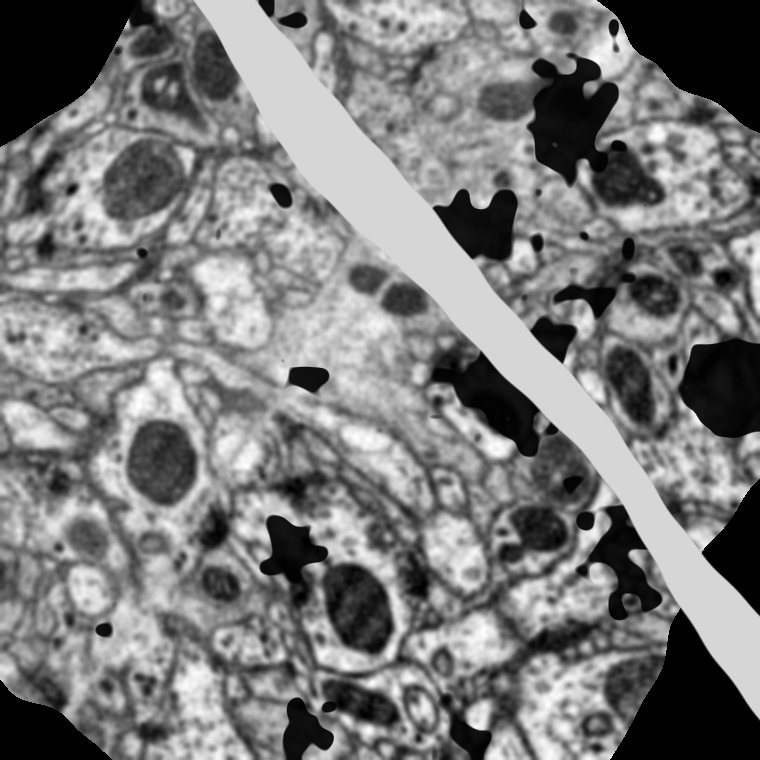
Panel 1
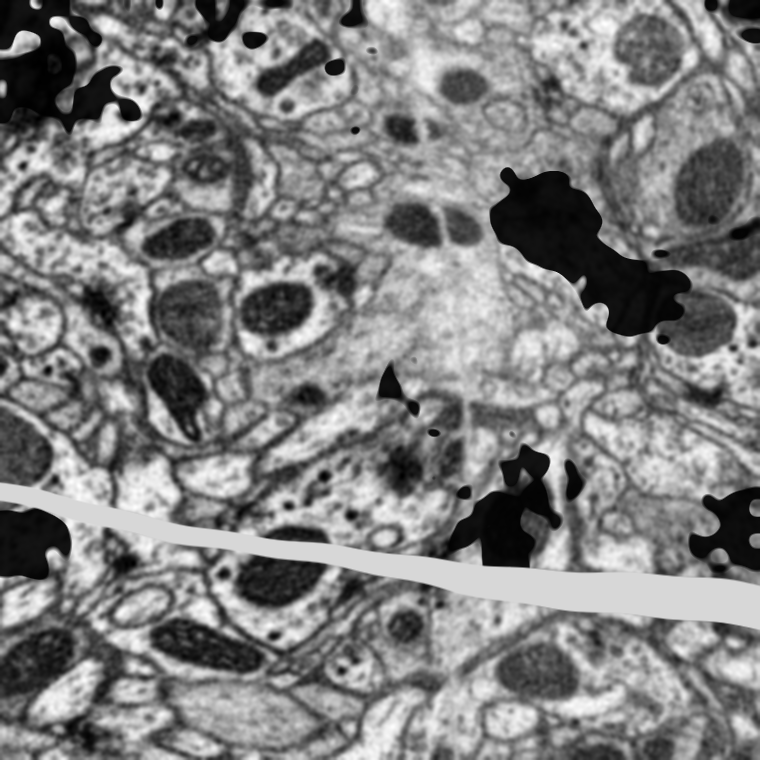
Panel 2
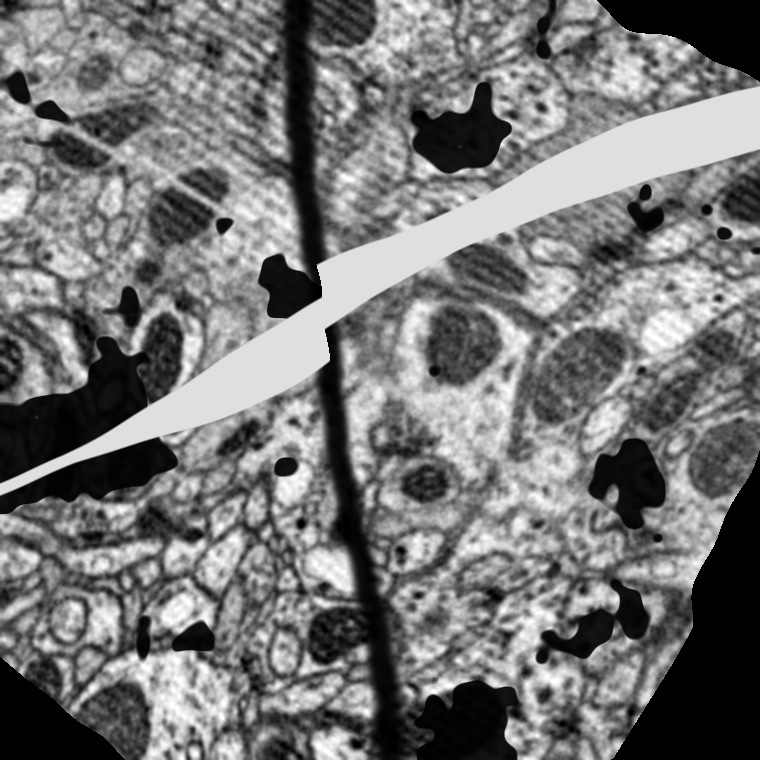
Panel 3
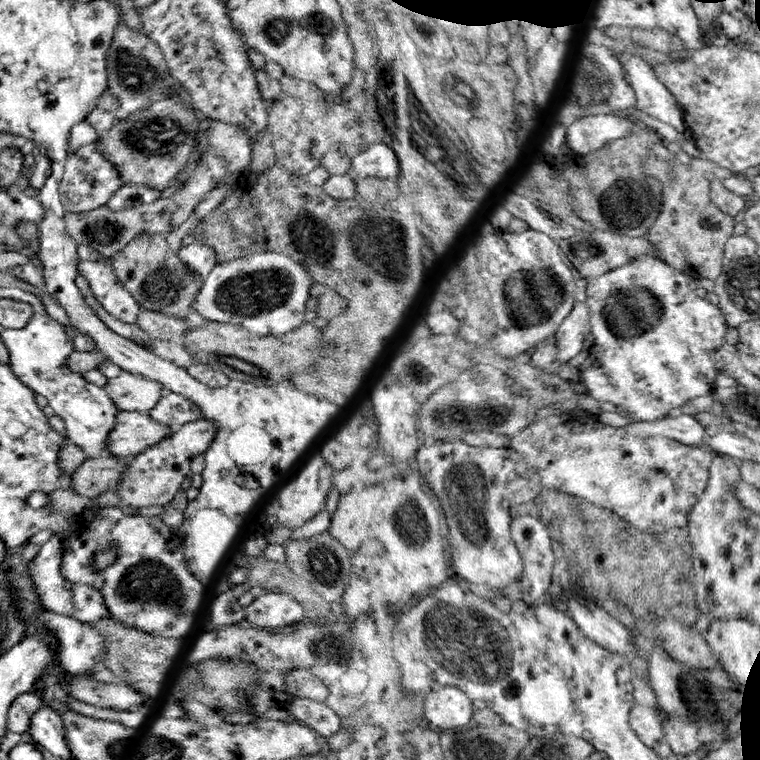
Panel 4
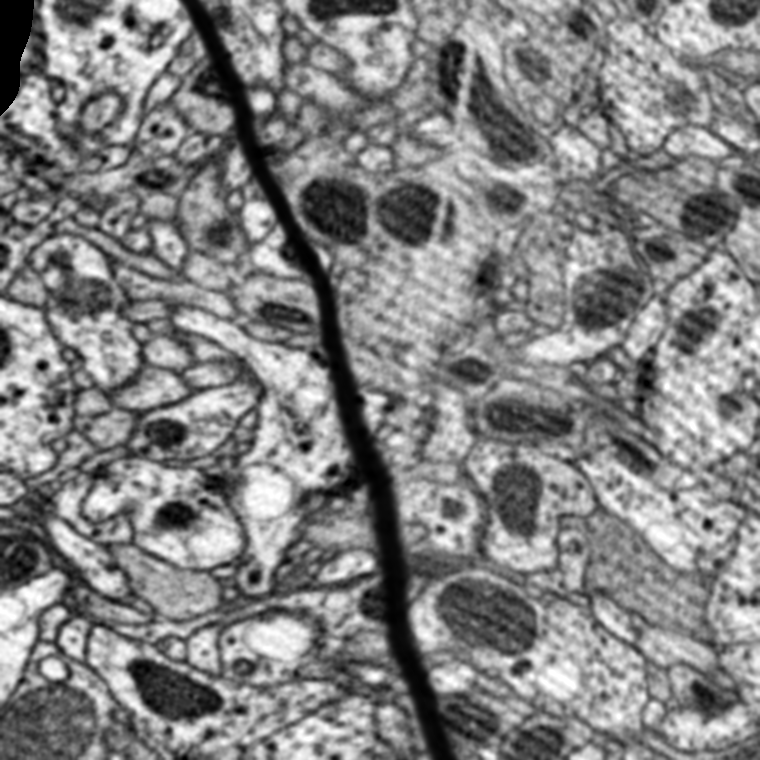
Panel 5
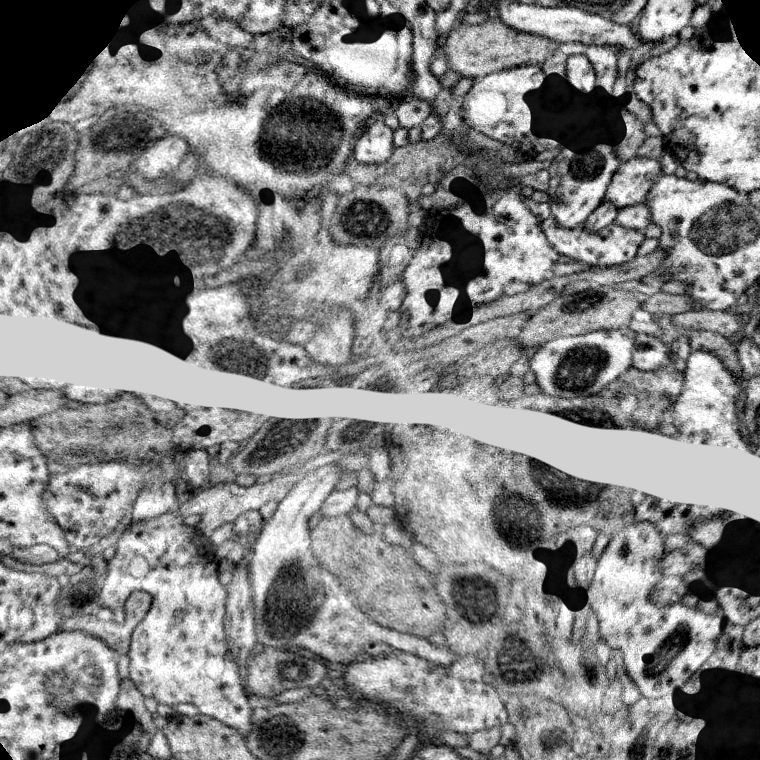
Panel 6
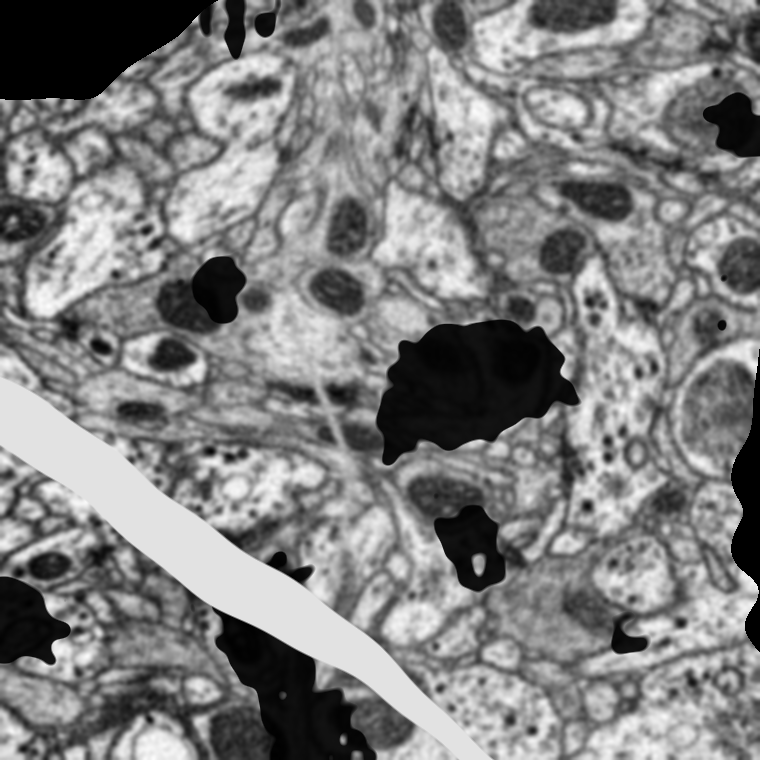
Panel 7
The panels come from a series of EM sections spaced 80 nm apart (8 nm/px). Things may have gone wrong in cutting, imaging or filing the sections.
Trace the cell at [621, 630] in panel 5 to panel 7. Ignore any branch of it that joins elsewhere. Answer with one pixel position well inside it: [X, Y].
[502, 652]

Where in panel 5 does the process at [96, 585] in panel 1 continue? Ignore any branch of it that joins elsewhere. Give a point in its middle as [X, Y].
[453, 680]

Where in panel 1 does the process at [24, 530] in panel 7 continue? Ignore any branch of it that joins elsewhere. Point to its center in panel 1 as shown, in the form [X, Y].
[456, 556]

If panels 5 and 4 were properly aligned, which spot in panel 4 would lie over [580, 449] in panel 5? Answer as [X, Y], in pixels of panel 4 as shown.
[520, 434]

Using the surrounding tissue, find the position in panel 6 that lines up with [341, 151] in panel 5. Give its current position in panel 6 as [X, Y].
[602, 523]

